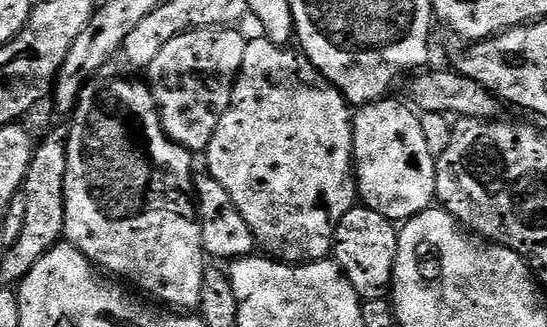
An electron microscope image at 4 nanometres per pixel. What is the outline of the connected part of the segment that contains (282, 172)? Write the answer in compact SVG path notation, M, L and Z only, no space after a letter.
M264 37L250 38L246 42L241 73L237 76L233 85L231 105L227 109L227 113L223 113L223 117L211 137L209 150L204 152L203 159L209 162L209 167L207 167L209 176L215 181L219 181L219 185L223 185L223 189L231 197L234 205L237 206L237 211L243 217L243 221L247 221L251 233L257 239L257 247L260 250L265 250L262 252L266 256L280 262L300 265L330 258L333 249L333 235L337 232L339 221L343 221L345 214L358 202L359 196L354 175L353 120L350 104L345 102L345 98L341 96L341 90L338 87L334 87L332 83L325 80L310 65L304 54L298 53L296 50L294 50L295 52L288 51L289 49L288 46L273 43Z

